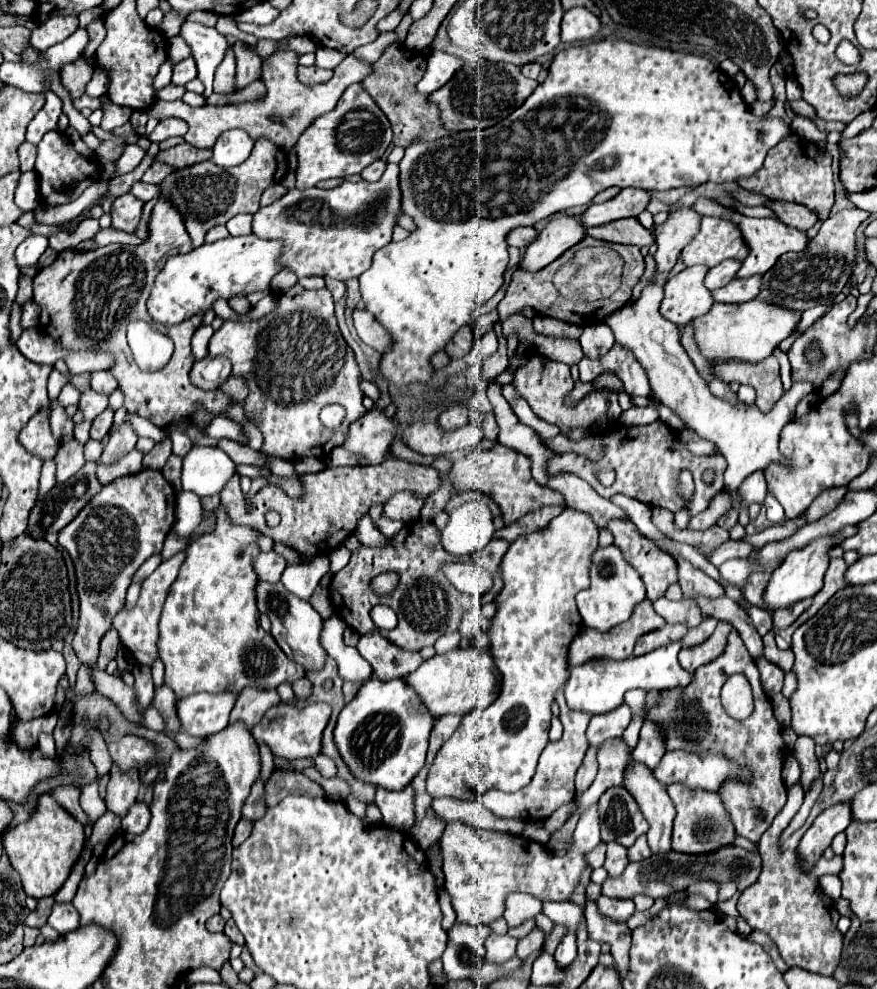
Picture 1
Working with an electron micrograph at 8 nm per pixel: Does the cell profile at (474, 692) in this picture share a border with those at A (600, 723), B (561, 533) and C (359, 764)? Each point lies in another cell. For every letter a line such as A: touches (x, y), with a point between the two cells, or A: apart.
A: apart
B: touches (497, 689)
C: touches (420, 698)

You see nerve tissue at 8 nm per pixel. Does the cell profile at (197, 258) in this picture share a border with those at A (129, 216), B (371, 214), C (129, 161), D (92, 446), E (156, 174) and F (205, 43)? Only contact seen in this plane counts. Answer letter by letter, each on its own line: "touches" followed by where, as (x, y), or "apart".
A: apart
B: touches (272, 239)
C: apart
D: apart
E: apart
F: apart

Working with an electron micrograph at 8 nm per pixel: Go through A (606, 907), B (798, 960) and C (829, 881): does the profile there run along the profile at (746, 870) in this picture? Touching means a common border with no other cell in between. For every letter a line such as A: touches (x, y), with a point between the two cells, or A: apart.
A: touches (615, 897)
B: touches (760, 870)
C: apart

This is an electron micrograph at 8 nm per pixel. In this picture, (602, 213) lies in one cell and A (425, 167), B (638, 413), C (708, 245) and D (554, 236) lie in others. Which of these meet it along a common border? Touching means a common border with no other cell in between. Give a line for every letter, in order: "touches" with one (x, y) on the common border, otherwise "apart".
A: touches (637, 188)
B: apart
C: apart
D: touches (582, 223)

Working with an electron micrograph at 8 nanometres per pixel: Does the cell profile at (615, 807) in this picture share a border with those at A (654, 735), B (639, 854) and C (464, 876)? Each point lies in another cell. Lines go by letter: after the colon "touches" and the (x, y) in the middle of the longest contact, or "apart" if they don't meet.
A: apart
B: touches (635, 839)
C: touches (598, 821)

